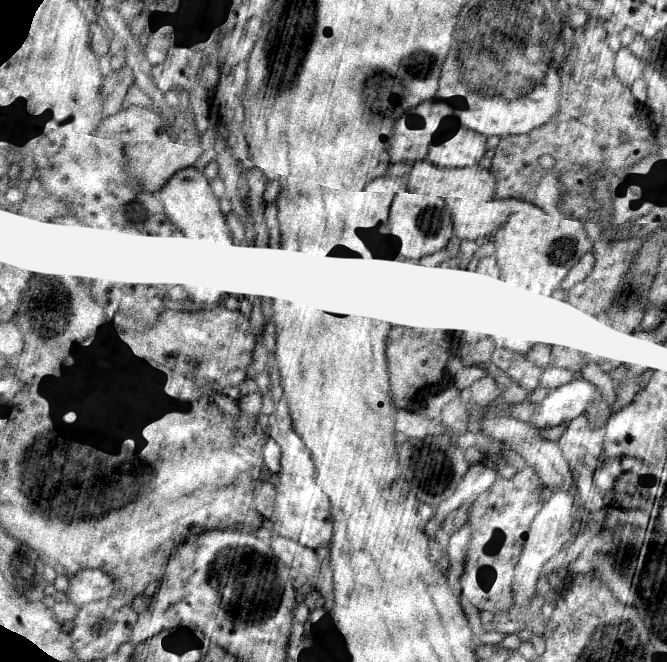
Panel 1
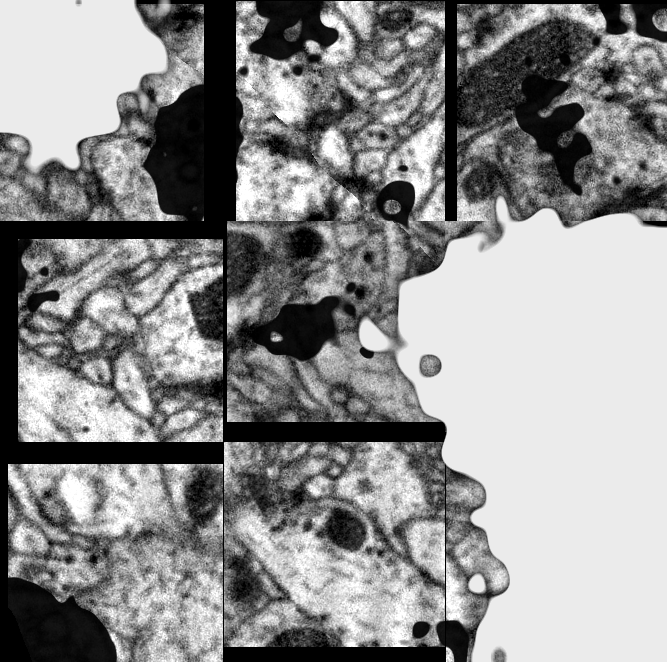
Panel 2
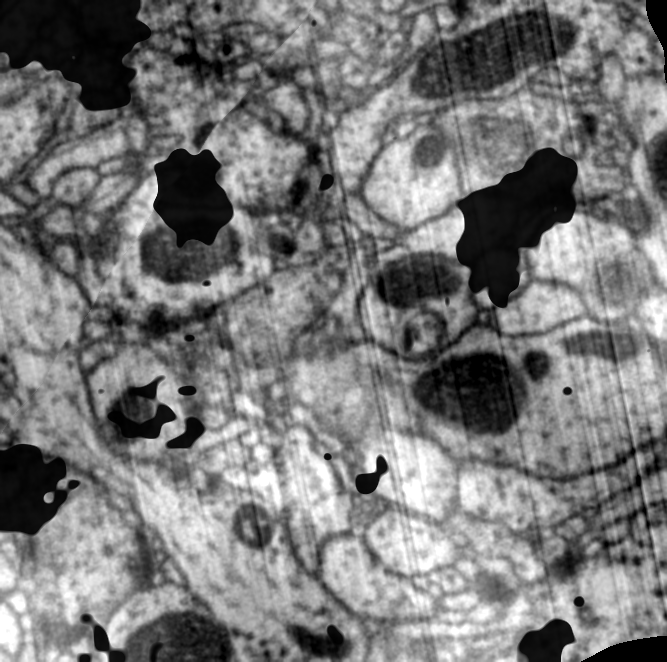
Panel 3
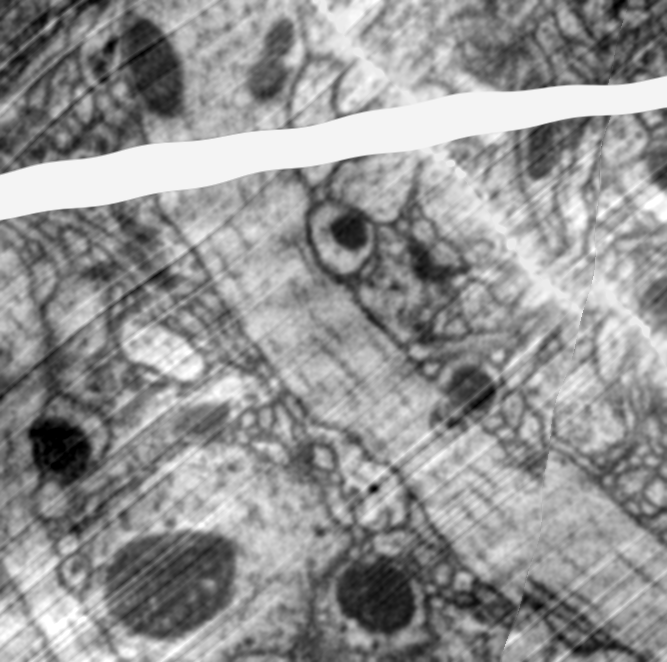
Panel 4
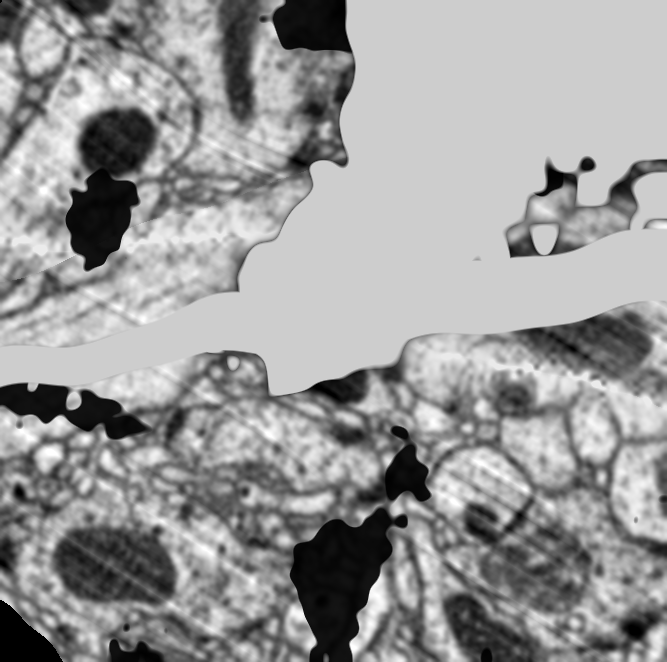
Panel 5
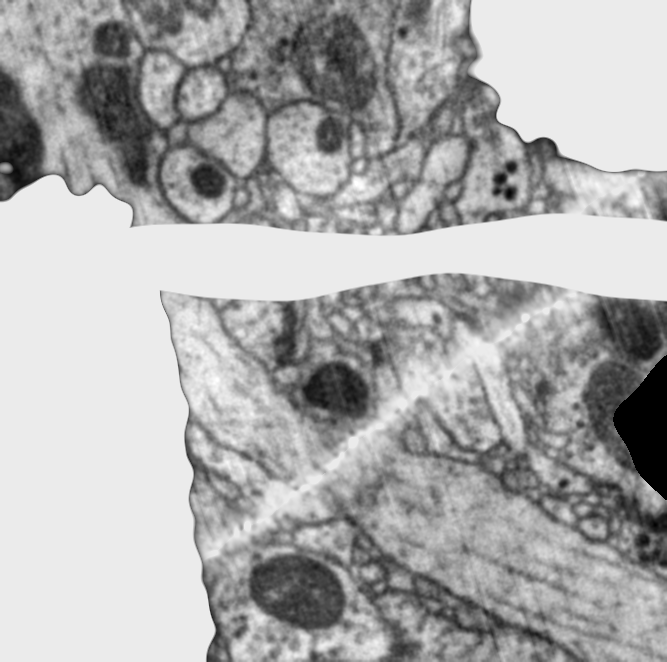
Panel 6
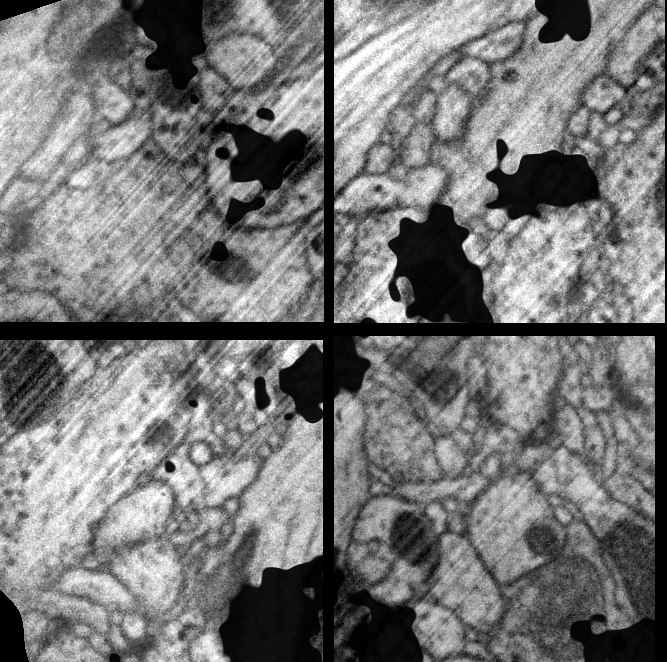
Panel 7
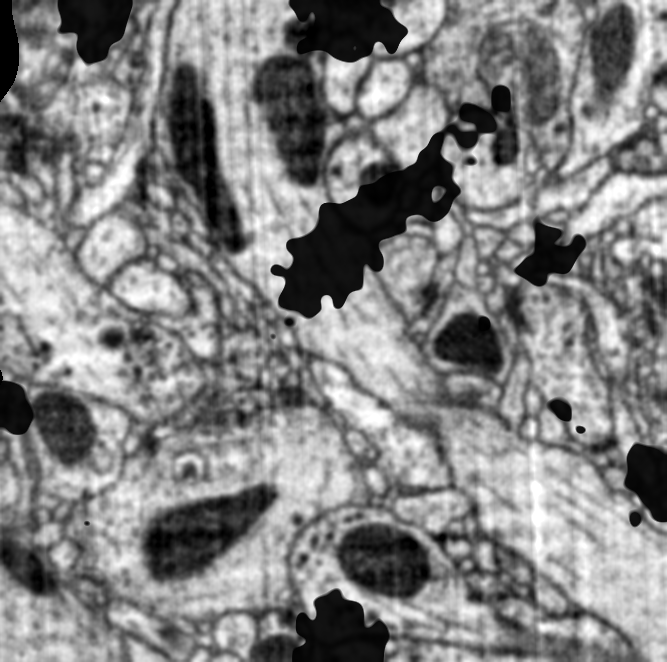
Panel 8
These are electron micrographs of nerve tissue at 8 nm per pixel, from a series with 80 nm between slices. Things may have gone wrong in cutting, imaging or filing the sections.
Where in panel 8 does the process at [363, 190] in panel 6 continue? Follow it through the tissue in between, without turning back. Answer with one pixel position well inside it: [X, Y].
[572, 194]

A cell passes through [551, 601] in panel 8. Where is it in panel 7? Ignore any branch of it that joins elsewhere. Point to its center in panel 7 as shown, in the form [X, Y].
[450, 117]

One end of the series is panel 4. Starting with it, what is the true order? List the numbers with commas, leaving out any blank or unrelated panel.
4, 1, 6, 8, 5, 7, 2, 3

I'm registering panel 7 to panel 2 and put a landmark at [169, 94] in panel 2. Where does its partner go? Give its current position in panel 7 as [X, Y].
[632, 286]

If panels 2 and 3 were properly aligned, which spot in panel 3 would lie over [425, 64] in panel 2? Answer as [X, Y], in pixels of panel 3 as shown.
[392, 33]

